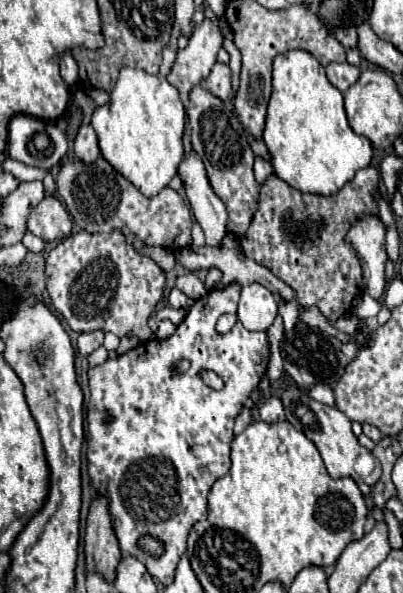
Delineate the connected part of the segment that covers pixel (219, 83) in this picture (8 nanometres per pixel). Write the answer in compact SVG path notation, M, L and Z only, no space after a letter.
M217 62L209 74L209 78L205 80L205 88L215 94L217 98L221 98L223 102L229 100L231 94L231 68L227 64Z

